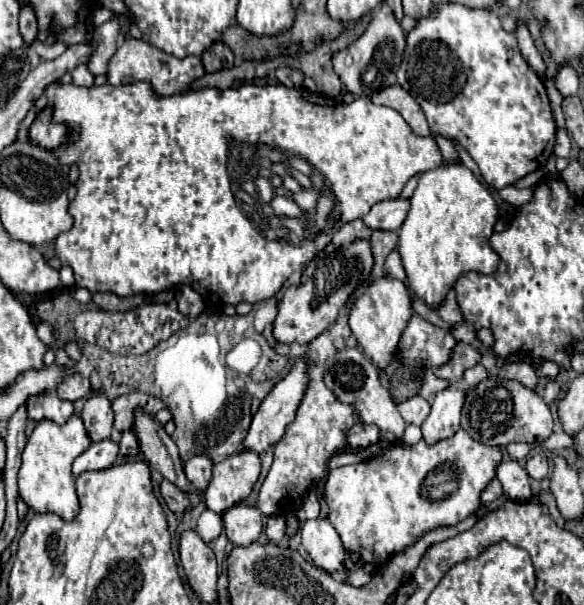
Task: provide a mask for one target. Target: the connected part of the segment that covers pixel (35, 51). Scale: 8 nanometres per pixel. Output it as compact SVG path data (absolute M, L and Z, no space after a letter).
M36 41L32 47L28 47L29 52L29 63L31 69L36 67L36 62L46 61L56 59L56 57L60 57L62 53L64 53L64 49L68 49L68 45L64 45L64 43L54 43L54 45L46 45L46 43L40 43L40 41Z

